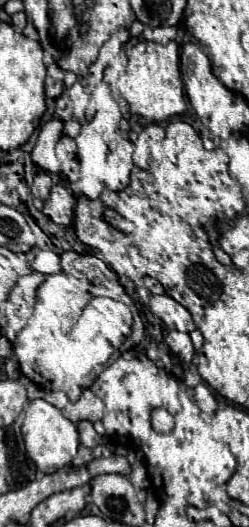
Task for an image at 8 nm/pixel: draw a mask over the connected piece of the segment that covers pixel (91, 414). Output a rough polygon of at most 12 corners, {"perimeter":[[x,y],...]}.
{"perimeter":[[82,391],[76,403],[64,407],[72,423],[96,423],[106,407],[92,391]]}

